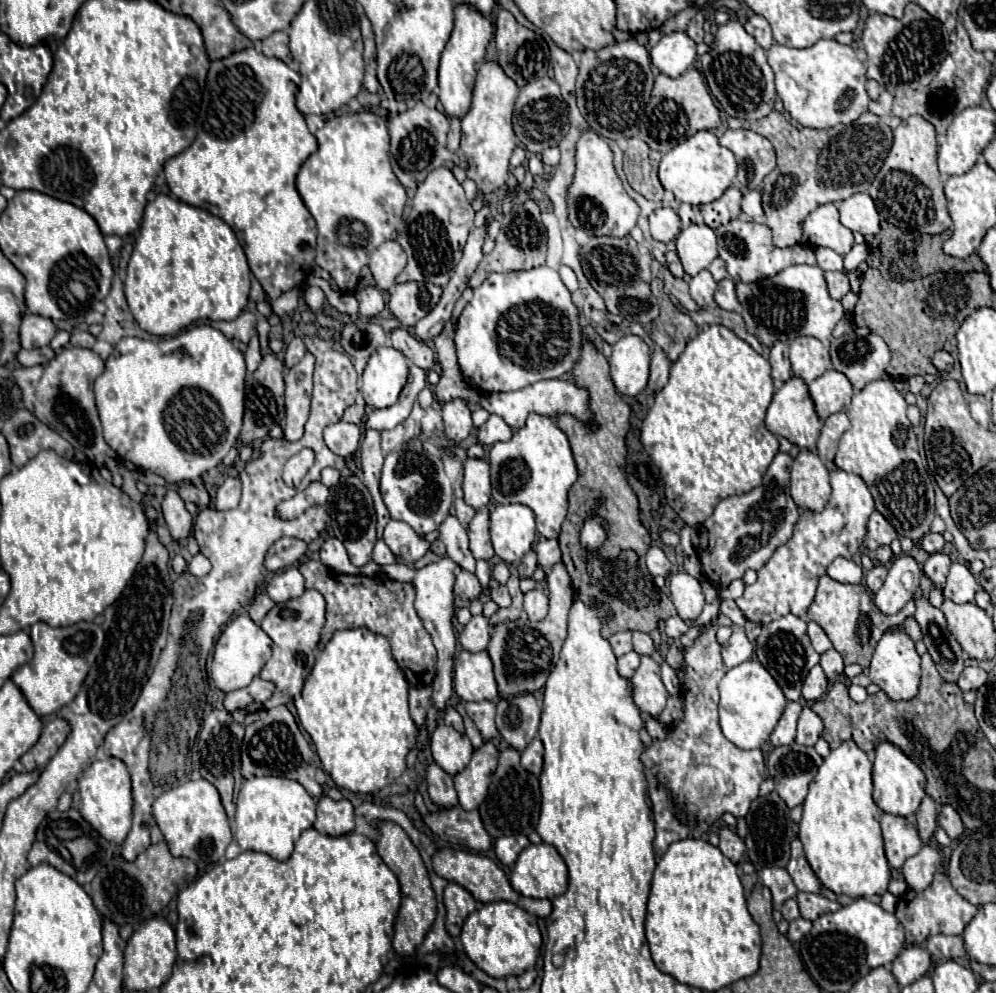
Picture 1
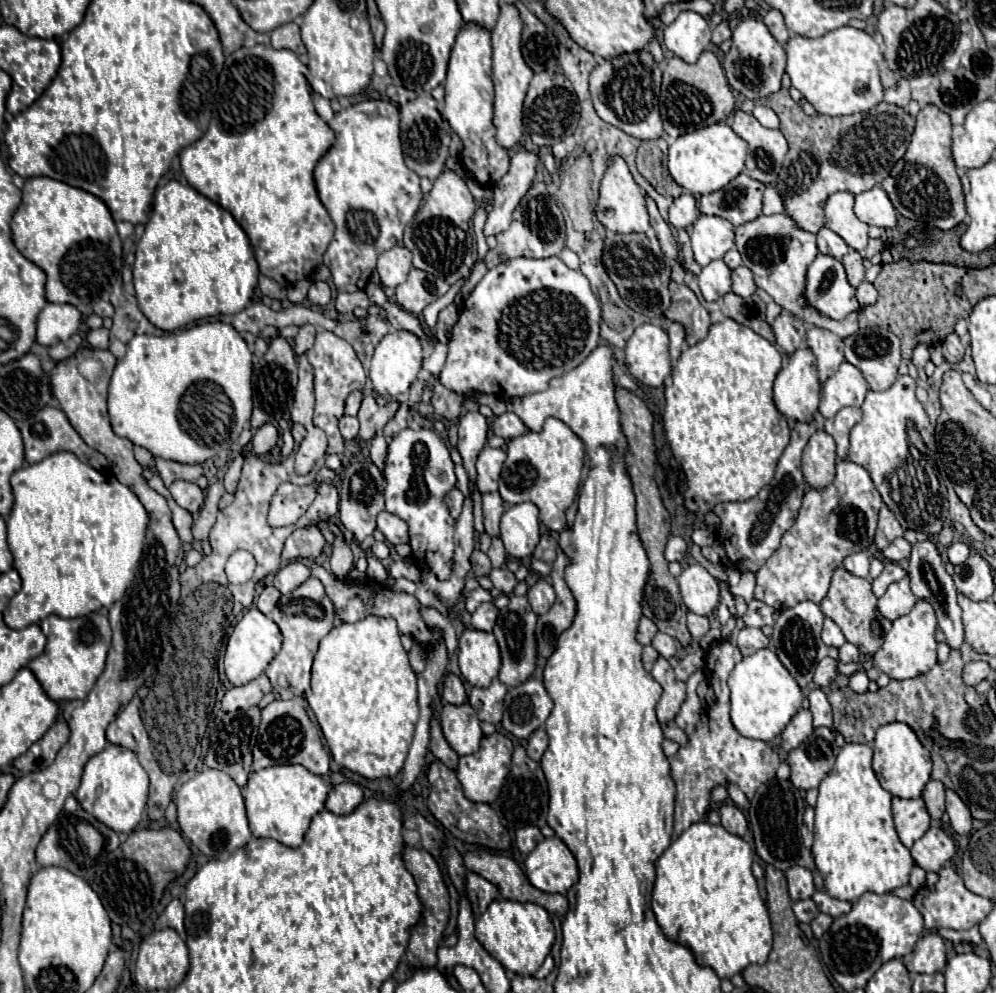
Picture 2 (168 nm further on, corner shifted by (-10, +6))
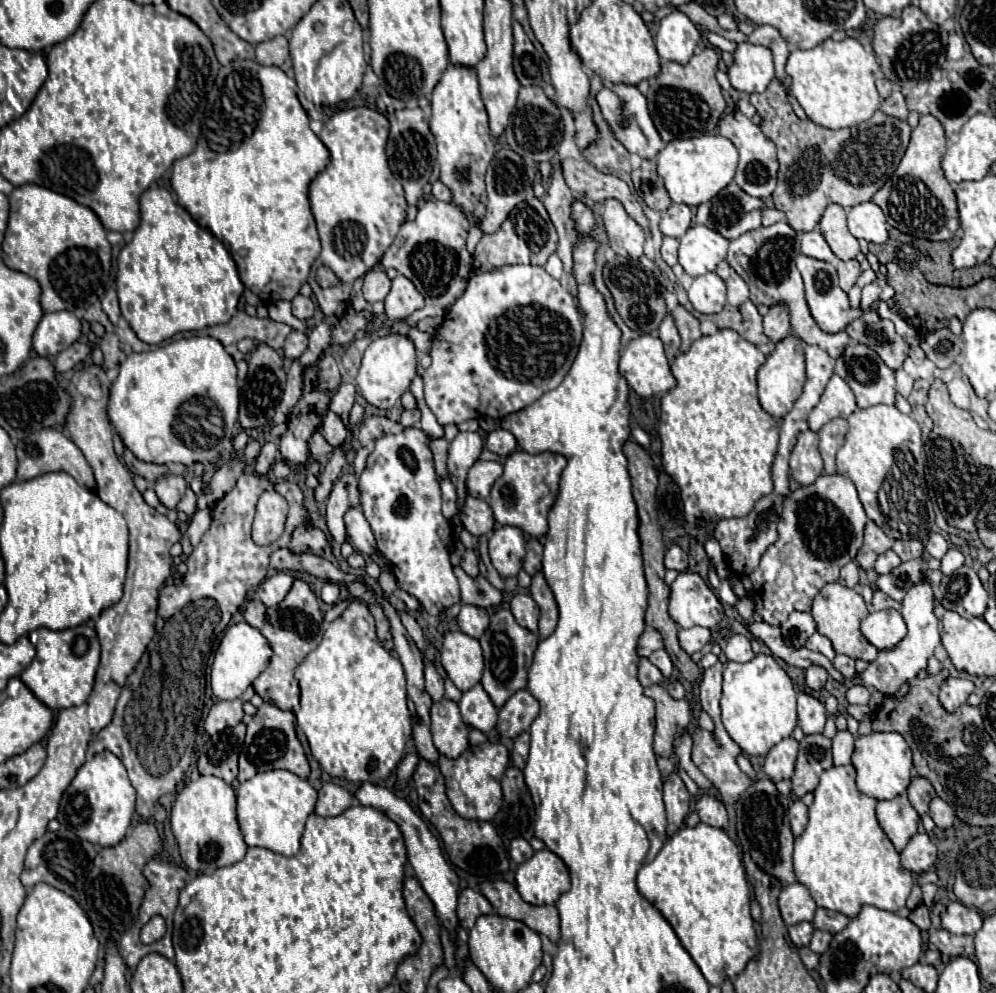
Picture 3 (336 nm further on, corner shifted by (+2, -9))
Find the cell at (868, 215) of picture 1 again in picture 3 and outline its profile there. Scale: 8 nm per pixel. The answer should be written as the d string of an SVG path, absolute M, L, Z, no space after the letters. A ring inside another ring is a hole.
M872 201L854 205L848 211L848 229L856 239L864 239L868 243L886 243L888 239L886 217Z

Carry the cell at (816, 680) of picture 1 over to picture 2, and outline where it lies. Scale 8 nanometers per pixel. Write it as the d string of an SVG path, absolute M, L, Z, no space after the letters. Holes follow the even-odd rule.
M824 658L824 660L818 664L816 672L814 672L814 682L816 682L816 686L820 686L820 688L828 688L830 682L836 678L836 674L838 674L838 670L836 670L836 660L834 660L834 658Z

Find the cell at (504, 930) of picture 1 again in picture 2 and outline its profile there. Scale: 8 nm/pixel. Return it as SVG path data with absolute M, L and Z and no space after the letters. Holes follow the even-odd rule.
M496 898L488 910L476 922L476 938L488 950L492 958L496 958L506 970L520 976L534 976L542 966L544 958L550 954L556 932L548 912L532 902L514 902Z

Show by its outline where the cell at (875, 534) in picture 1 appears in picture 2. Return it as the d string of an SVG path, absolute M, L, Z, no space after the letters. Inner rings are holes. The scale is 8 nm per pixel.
M882 506L880 510L880 518L878 518L878 528L876 528L876 536L874 536L874 544L878 546L878 550L884 550L894 538L902 536L904 530L898 524L898 520L894 518L894 514Z

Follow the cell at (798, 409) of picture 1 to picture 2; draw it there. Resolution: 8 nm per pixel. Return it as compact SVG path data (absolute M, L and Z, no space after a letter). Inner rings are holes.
M800 346L796 352L792 352L788 356L788 364L782 366L780 372L776 374L776 380L774 380L774 404L786 418L808 422L818 412L820 388L822 386L820 386L820 380L818 380L814 354L810 352L810 348Z

